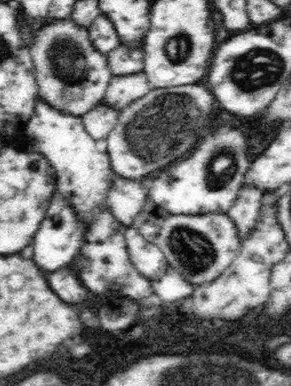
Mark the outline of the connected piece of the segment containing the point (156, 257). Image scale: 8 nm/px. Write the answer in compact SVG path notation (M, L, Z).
M129 226L124 237L129 258L133 266L141 272L141 276L151 278L157 274L157 270L161 270L167 264L168 260L161 254L162 250L147 242L135 227Z

